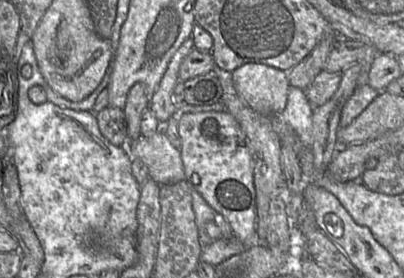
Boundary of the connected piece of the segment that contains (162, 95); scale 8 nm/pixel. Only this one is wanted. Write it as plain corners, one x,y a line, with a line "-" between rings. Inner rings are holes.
192,38
182,43
169,61
158,87
150,97
149,108
161,125
165,124
171,116
177,114
176,106
172,101
172,93
179,80
180,64
193,48

